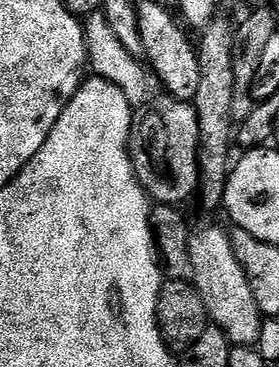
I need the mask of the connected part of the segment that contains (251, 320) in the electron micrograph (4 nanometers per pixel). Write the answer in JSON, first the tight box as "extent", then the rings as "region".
{"extent":[189,225,263,346],"region":[[[205,225],[202,229],[194,228],[189,235],[191,247],[192,285],[199,291],[203,299],[203,307],[207,307],[210,322],[227,335],[230,346],[256,346],[261,334],[263,314],[259,303],[255,303],[255,295],[251,291],[251,283],[247,279],[247,271],[243,271],[243,263],[235,255],[232,236],[224,233],[217,225]]]}

